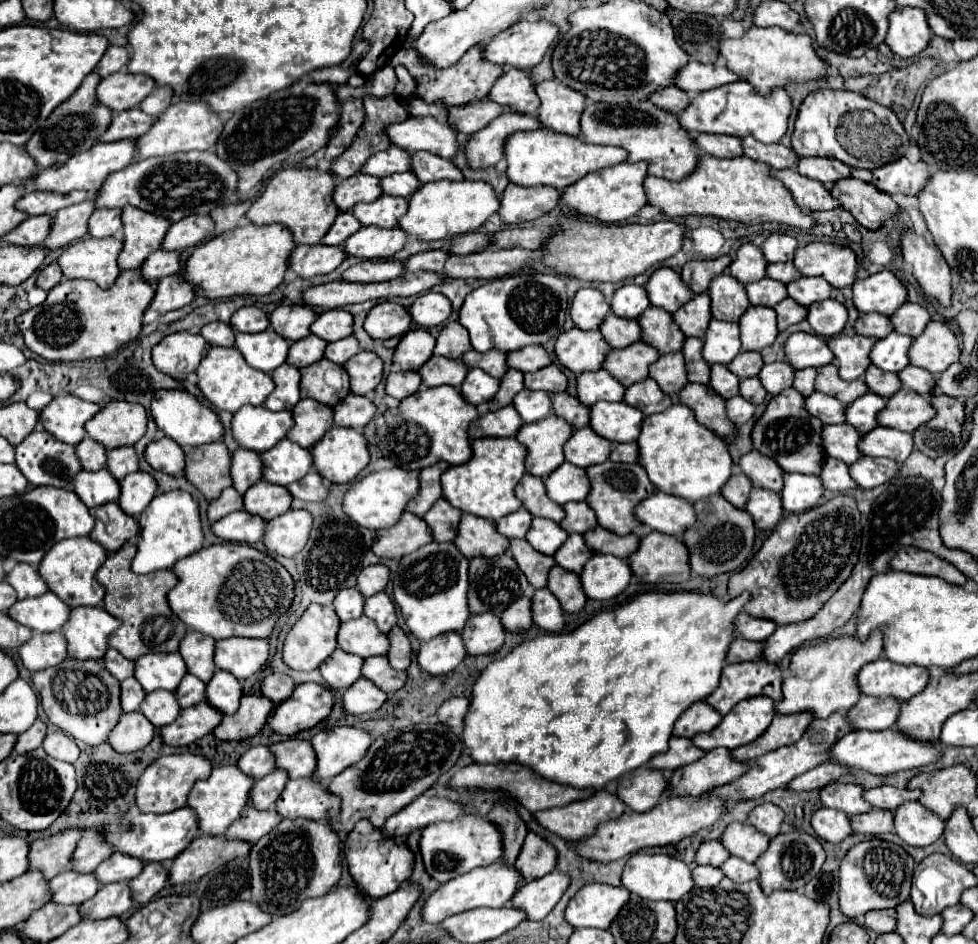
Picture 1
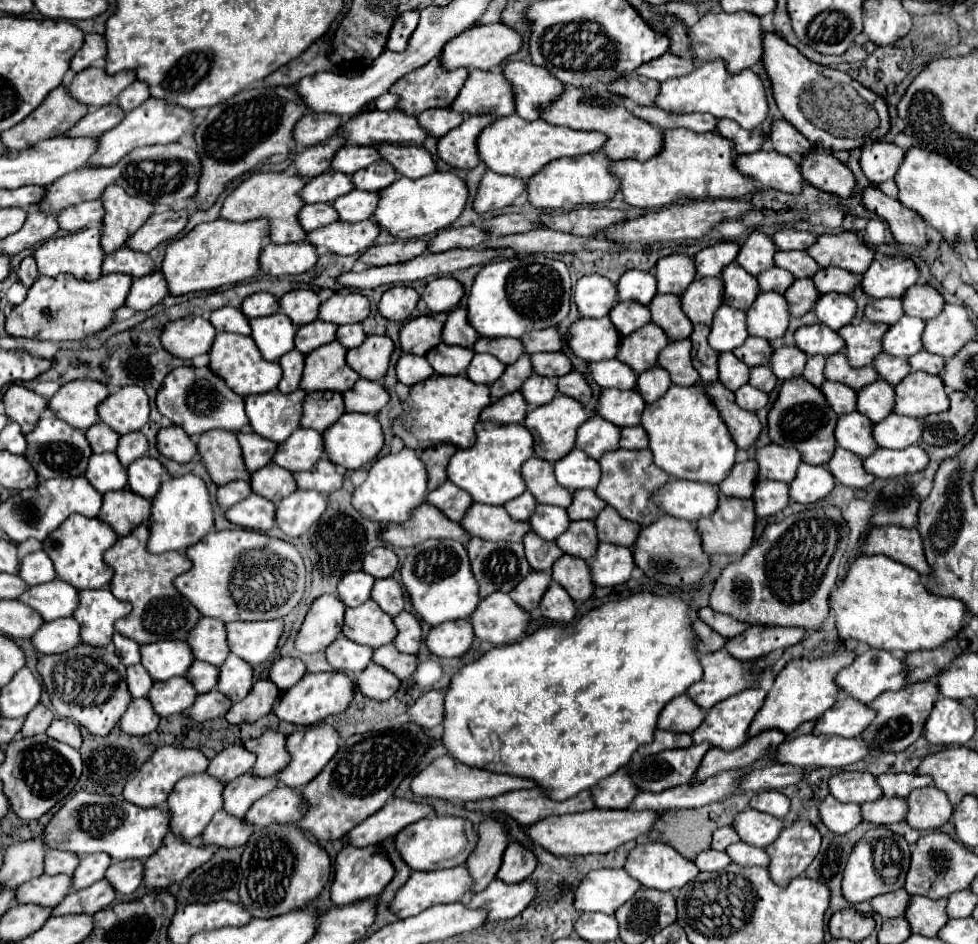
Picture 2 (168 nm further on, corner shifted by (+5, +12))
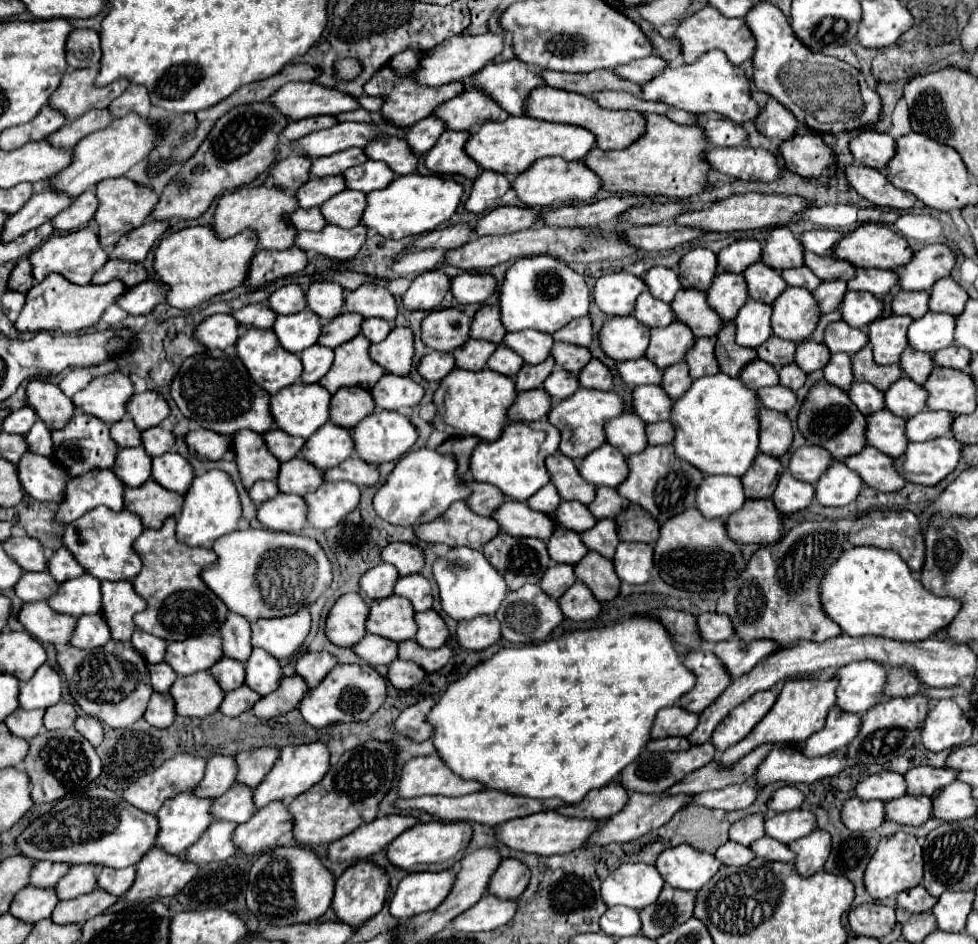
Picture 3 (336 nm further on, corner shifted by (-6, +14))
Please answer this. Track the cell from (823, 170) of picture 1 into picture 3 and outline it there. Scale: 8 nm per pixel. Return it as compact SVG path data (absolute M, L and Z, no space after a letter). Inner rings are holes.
M770 99L768 105L760 111L756 125L762 135L778 141L788 141L798 133L798 119L792 117L792 113L774 99Z

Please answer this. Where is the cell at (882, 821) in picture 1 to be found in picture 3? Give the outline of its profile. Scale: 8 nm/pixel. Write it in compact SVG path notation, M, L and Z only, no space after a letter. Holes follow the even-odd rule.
M904 795L884 803L886 819L896 821L900 825L922 825L932 815L932 801L930 797L912 797Z

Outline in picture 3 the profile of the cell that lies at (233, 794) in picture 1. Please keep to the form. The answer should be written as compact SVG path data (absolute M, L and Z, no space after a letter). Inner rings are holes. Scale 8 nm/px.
M184 791L176 797L170 797L156 813L160 821L156 847L162 847L172 855L182 855L214 821L210 811L212 803L214 799L196 797L194 791Z

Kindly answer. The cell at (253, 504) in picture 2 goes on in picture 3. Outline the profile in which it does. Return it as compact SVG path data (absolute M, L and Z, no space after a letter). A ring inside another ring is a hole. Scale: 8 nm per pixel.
M278 493L276 497L264 501L256 509L258 521L272 531L288 531L298 533L306 527L306 505L300 495Z

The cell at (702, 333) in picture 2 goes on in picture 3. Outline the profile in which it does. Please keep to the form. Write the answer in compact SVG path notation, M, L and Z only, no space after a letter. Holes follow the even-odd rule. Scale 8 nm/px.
M726 323L720 333L716 335L716 361L720 365L720 373L726 373L728 377L738 377L742 371L742 365L756 359L754 349L744 349L734 343L734 325Z

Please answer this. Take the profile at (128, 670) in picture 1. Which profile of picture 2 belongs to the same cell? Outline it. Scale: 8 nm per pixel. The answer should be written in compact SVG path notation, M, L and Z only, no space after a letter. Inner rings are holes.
M115 633L113 635L113 643L117 647L117 653L121 657L121 661L125 665L137 665L141 661L141 653L139 653L139 643L129 639L129 637L123 637L121 633Z

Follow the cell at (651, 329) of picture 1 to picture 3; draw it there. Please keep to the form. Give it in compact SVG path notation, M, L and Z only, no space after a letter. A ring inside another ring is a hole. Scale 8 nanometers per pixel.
M680 289L670 303L678 321L688 325L696 337L712 337L724 321L708 307L706 293L696 289Z

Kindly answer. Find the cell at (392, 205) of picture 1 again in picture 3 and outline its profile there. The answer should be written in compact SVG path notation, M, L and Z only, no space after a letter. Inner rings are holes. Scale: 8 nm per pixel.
M342 191L336 197L328 199L322 207L326 221L338 225L342 229L352 229L360 223L360 217L366 209L366 195L360 191Z

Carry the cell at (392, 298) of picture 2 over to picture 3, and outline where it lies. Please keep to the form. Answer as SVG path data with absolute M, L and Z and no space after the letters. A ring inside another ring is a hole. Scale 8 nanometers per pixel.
M426 271L418 275L402 295L406 311L432 311L450 291L450 279L442 271Z

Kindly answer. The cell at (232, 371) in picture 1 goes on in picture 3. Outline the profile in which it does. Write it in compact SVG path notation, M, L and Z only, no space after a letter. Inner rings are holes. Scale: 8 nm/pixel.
M246 329L246 331L242 331L236 341L236 353L238 353L240 361L244 363L244 367L248 369L254 383L270 395L274 395L276 391L284 389L288 385L294 385L300 379L300 373L302 373L300 357L292 355L292 353L284 353L284 349L280 349L280 345L276 345L276 337L272 337L272 329L268 329L268 331Z

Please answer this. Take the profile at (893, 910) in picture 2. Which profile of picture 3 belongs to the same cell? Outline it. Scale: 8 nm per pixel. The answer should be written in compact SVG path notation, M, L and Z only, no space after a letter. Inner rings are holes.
M916 885L912 889L906 889L896 895L896 903L906 911L906 913L924 913L930 911L932 905L936 905L936 897L928 895L922 885Z

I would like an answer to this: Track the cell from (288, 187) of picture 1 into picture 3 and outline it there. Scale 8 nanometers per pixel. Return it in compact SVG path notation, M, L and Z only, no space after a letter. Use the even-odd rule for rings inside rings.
M240 187L236 191L224 193L218 201L216 215L214 215L214 231L218 237L234 237L236 233L244 231L246 227L254 229L258 233L258 249L288 249L294 245L296 239L296 229L292 229L290 215L292 211L298 209L298 199L296 195L288 195L284 189L278 187Z

